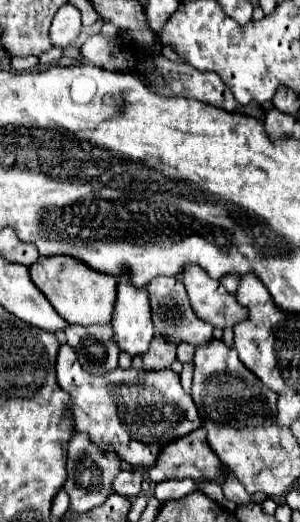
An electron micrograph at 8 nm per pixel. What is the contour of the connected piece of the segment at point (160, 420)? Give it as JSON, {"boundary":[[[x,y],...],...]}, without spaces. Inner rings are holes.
{"boundary":[[[61,345],[57,355],[57,383],[71,395],[69,409],[77,431],[89,433],[97,447],[117,453],[131,465],[153,465],[163,445],[201,427],[197,407],[183,391],[181,381],[173,371],[141,373],[131,367],[129,371],[115,369],[105,377],[97,377],[81,369],[75,351],[69,345]],[[129,385],[137,385],[135,403],[129,401]]]}

